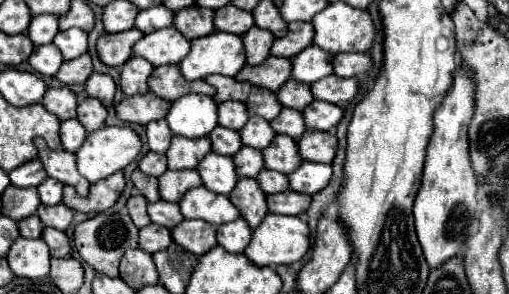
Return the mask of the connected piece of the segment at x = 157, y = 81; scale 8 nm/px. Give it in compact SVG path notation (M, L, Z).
M162 66L162 68L154 68L150 80L148 80L148 86L150 90L164 98L164 100L178 100L178 94L180 96L186 96L186 94L206 94L206 96L214 96L216 94L216 88L210 86L208 82L204 80L196 80L196 82L188 82L182 74L180 74L180 68L178 66Z

